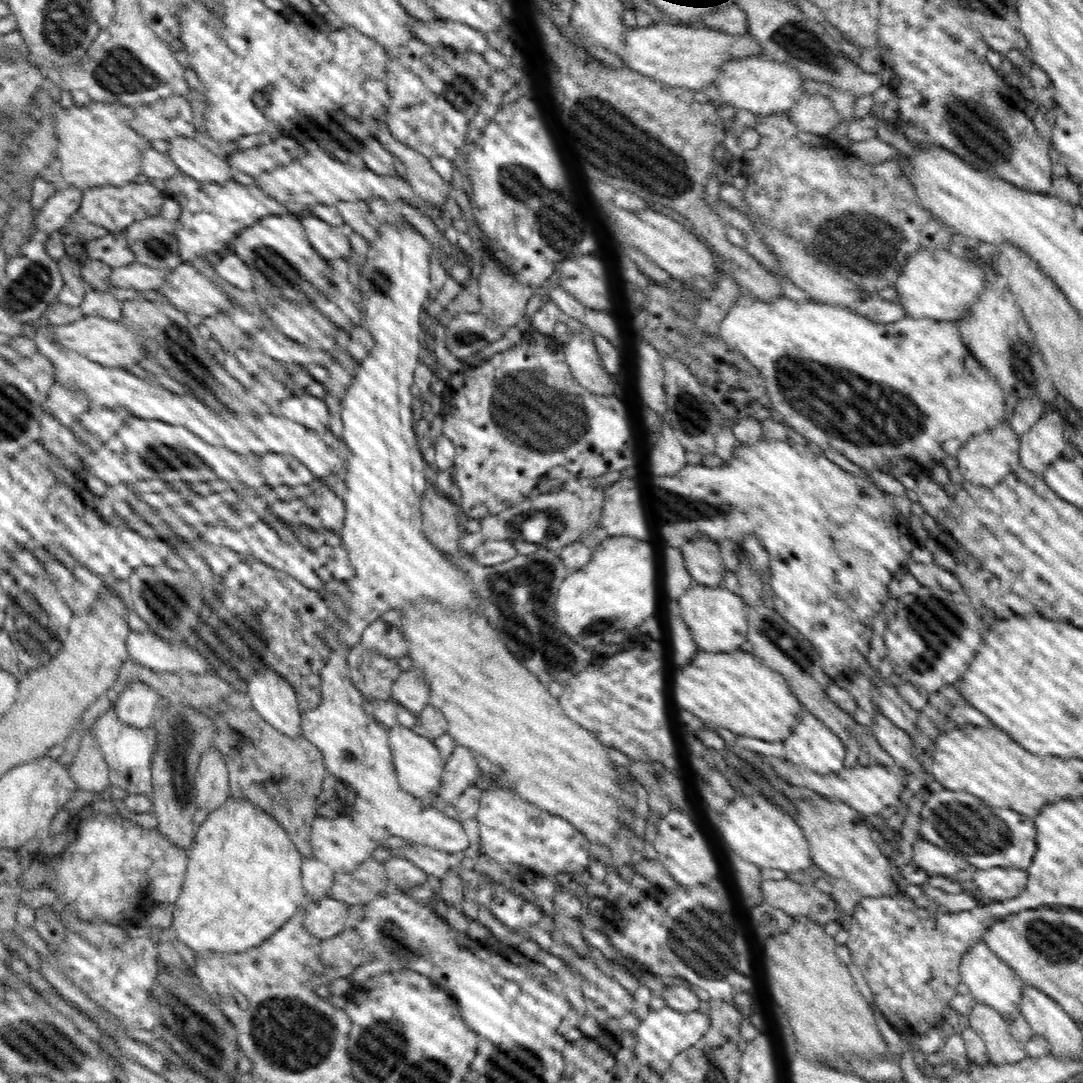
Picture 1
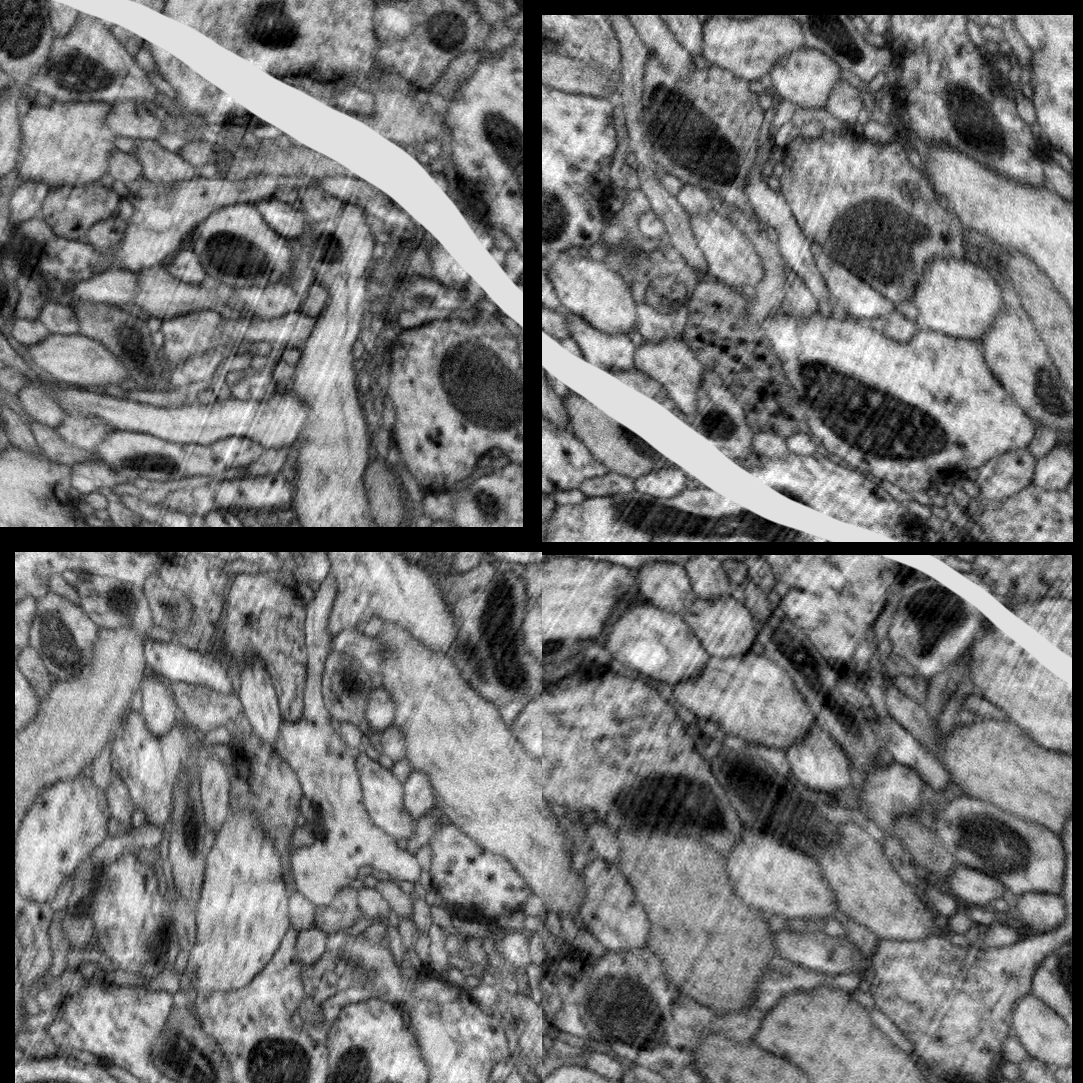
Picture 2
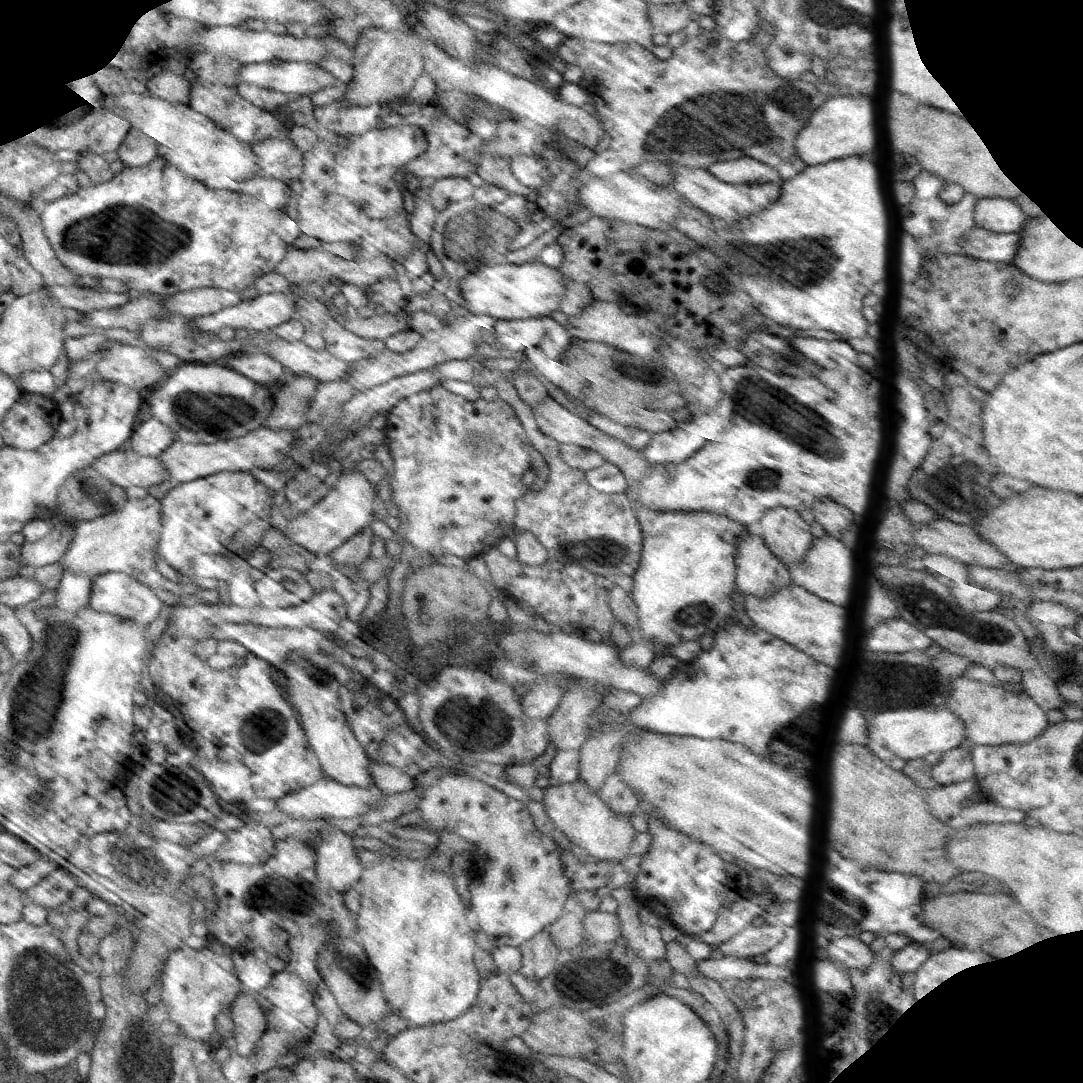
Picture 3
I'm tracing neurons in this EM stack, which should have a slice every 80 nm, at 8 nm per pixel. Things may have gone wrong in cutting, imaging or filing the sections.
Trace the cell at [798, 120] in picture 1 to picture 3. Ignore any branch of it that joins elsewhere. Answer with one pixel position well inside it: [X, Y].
[667, 20]

